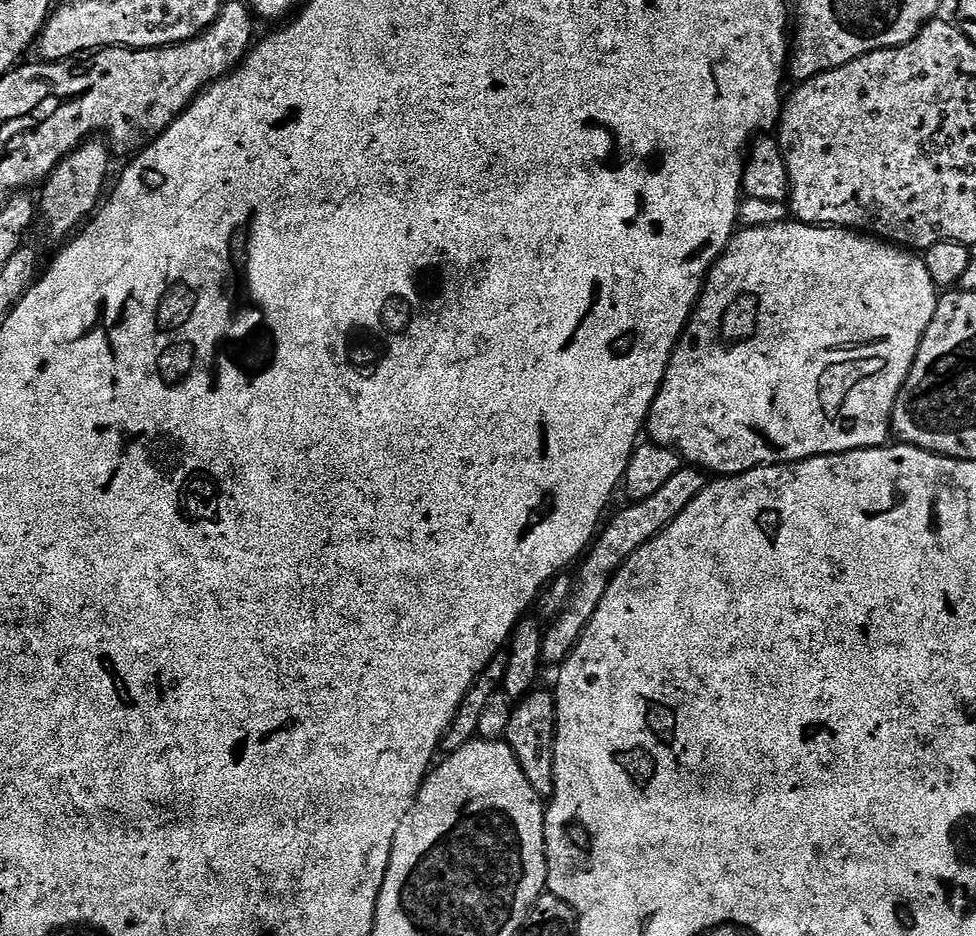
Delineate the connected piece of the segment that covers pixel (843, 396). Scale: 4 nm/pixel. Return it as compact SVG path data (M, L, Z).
M785 222L757 228L741 227L708 271L700 299L696 301L696 308L676 344L662 386L652 403L647 435L652 435L649 437L662 447L679 452L689 465L717 477L740 476L764 464L794 464L797 460L809 460L815 456L885 447L892 432L894 402L914 366L918 346L934 318L937 299L937 286L926 271L923 259L891 242L843 226Z

